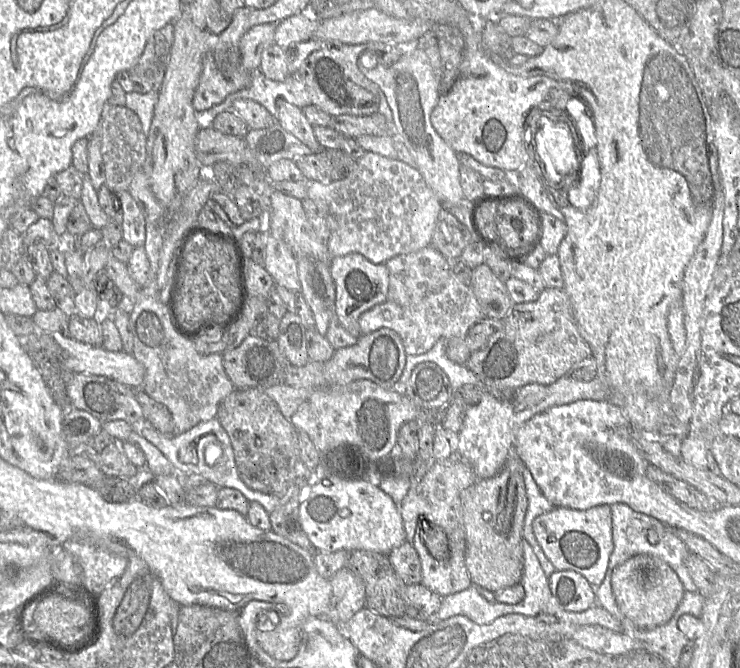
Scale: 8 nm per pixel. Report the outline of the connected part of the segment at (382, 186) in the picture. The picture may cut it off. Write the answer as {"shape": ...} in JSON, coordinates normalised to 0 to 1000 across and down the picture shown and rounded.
{"shape":[[[493,226],[480,254],[465,268],[447,274],[415,272],[415,296],[427,305],[445,343],[446,385],[484,379],[505,395],[520,395],[531,385],[562,377],[581,367],[592,322],[600,311],[564,251],[505,228]]]}

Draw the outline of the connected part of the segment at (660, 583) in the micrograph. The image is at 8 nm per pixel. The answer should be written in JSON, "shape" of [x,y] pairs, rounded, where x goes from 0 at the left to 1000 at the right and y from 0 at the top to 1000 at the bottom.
{"shape":[[[876,829],[854,832],[830,852],[827,885],[839,918],[868,943],[904,931],[926,888],[911,853],[895,837]]]}

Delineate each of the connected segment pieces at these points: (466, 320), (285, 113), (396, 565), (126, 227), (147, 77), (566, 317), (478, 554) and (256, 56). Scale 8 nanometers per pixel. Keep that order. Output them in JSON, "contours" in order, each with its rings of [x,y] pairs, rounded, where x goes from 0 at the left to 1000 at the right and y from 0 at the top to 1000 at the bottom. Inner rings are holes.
{"contours":[[[[609,409],[595,436],[550,458],[522,449],[491,467],[484,482],[489,501],[514,491],[528,493],[542,504],[550,531],[569,531],[580,525],[595,506],[628,506],[634,493],[654,476],[636,430],[623,422],[616,410]]],[[[374,148],[373,183],[423,226],[435,225],[424,201],[424,189],[415,180],[409,163],[382,150]]],[[[550,810],[530,822],[526,840],[543,876],[568,874],[570,868],[569,843],[559,819]]],[[[173,286],[154,289],[161,296],[166,316],[166,358],[180,370],[191,370],[196,364],[197,343],[195,323]]],[[[234,34],[224,36],[201,57],[185,94],[174,105],[181,136],[195,141],[216,135],[234,60]]],[[[736,430],[724,449],[693,455],[680,476],[680,491],[666,499],[653,521],[638,527],[628,546],[657,582],[700,582],[718,573],[746,575],[766,561],[776,545],[799,531],[797,518],[782,499],[765,436],[761,431]]],[[[692,675],[681,699],[669,713],[658,717],[647,717],[622,740],[630,804],[628,847],[638,876],[658,882],[666,888],[703,874],[707,859],[705,795],[714,757],[707,717],[708,701],[711,698],[705,689],[699,683],[696,675]]],[[[374,34],[345,37],[326,57],[324,76],[327,93],[338,108],[350,105],[354,78],[372,63],[373,37]]]]}

